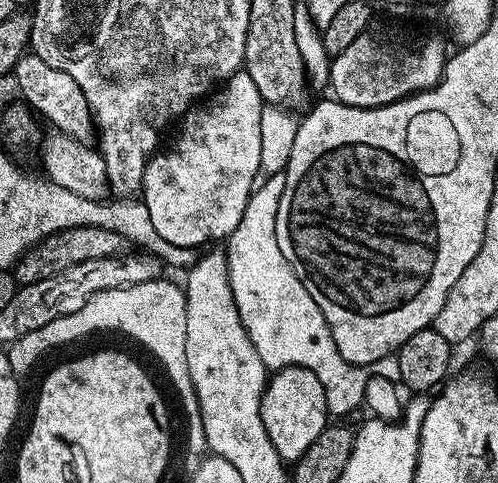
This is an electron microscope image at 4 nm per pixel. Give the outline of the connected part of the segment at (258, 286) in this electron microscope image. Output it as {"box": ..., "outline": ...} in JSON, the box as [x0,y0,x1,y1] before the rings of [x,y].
{"box":[225,106,370,418],"outline":[[[262,106],[259,137],[263,137],[263,142],[259,144],[259,171],[255,173],[252,182],[253,194],[249,196],[249,204],[243,213],[243,221],[239,221],[239,225],[227,240],[225,260],[229,270],[233,304],[236,305],[239,317],[247,329],[247,337],[251,345],[255,345],[255,353],[259,355],[259,361],[263,361],[267,369],[299,366],[313,370],[326,391],[328,414],[334,418],[335,416],[343,417],[364,404],[366,381],[370,377],[370,372],[366,368],[355,367],[343,361],[343,357],[337,352],[337,346],[331,337],[331,329],[319,305],[311,301],[311,293],[303,289],[303,281],[295,277],[295,269],[287,265],[287,257],[283,257],[279,249],[279,241],[275,241],[275,213],[279,213],[279,197],[283,197],[283,185],[285,184],[285,176],[282,172],[291,157],[291,145],[295,141],[299,122],[298,116],[293,116],[289,111],[292,110],[285,107]]]}

